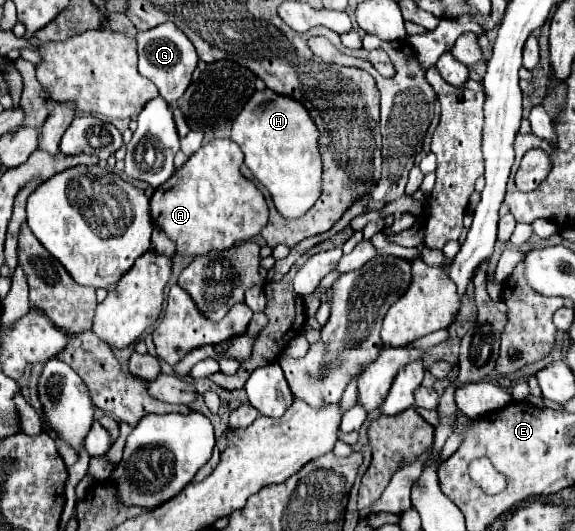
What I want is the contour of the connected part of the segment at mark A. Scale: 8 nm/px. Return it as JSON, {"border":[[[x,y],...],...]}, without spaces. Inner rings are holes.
{"border":[[[230,139],[202,145],[150,199],[154,223],[176,241],[178,253],[196,257],[248,241],[268,223],[268,205],[260,189],[240,173],[242,151]]]}

